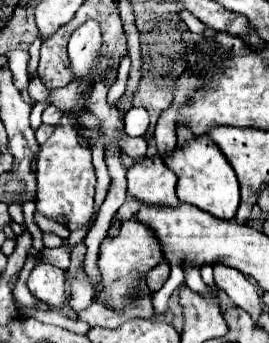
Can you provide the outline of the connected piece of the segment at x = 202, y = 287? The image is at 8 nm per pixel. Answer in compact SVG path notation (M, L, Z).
M188 267L188 271L186 271L186 285L192 289L192 291L196 291L196 293L200 293L200 295L208 295L210 297L210 289L208 289L208 285L202 281L202 277L200 277L200 269L196 269L196 267Z

